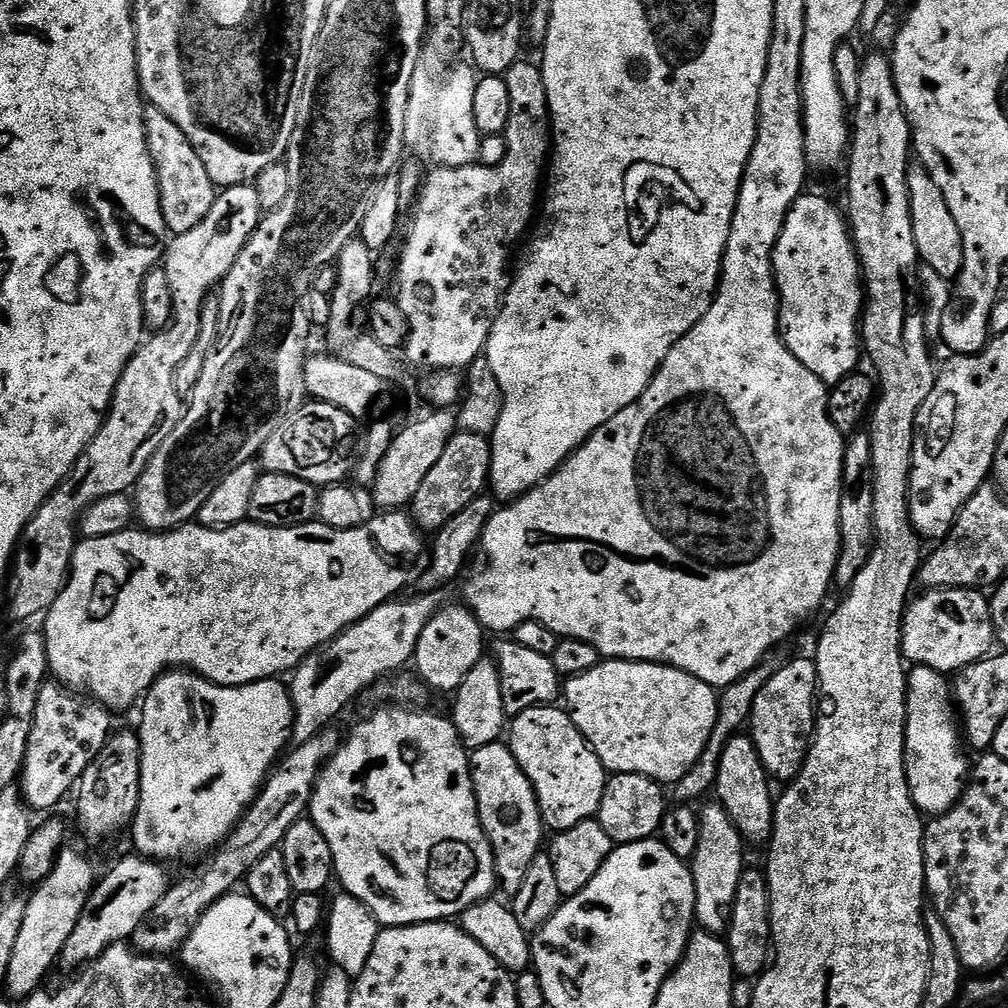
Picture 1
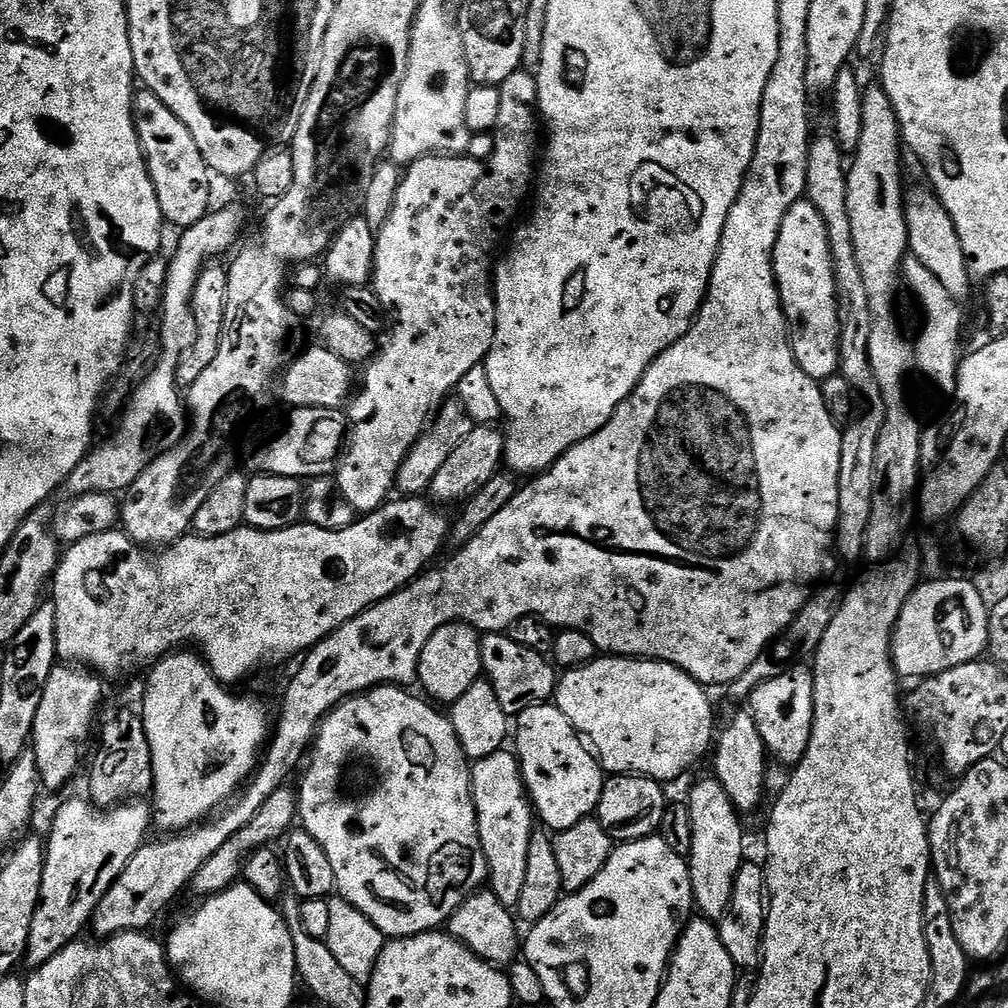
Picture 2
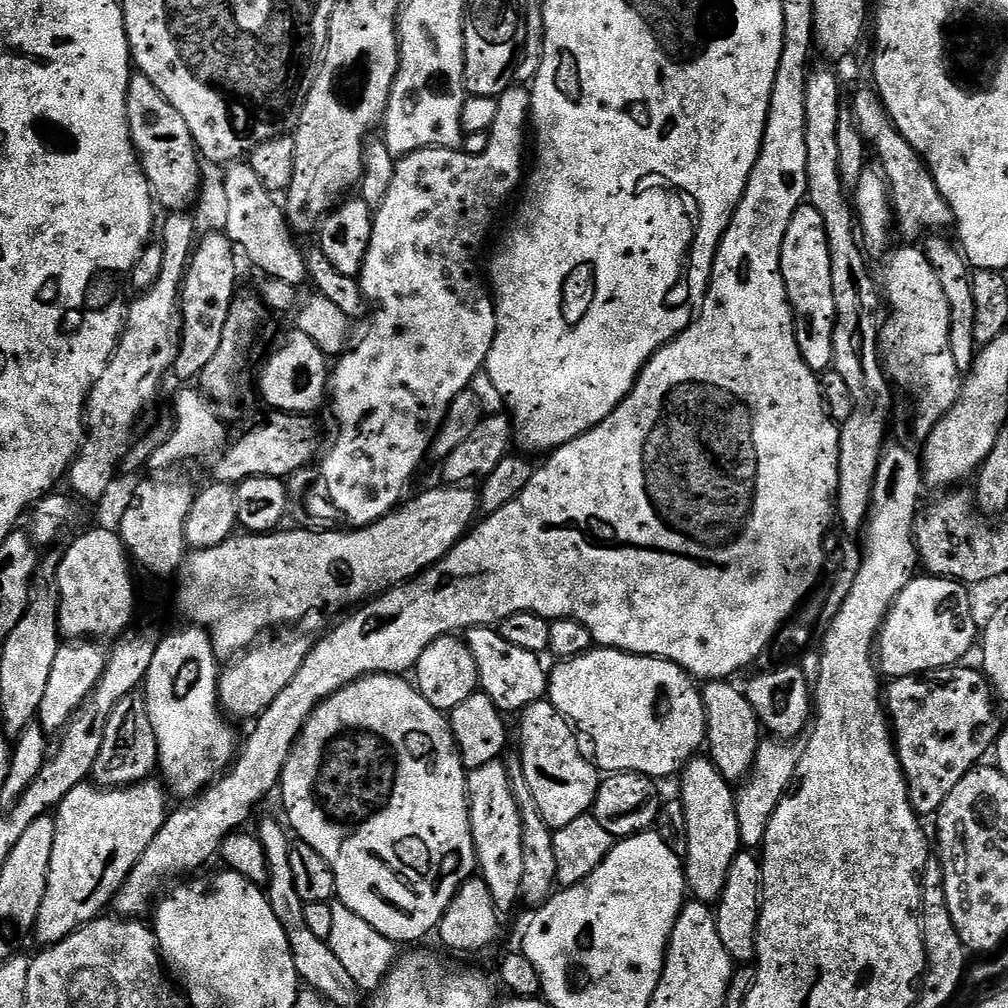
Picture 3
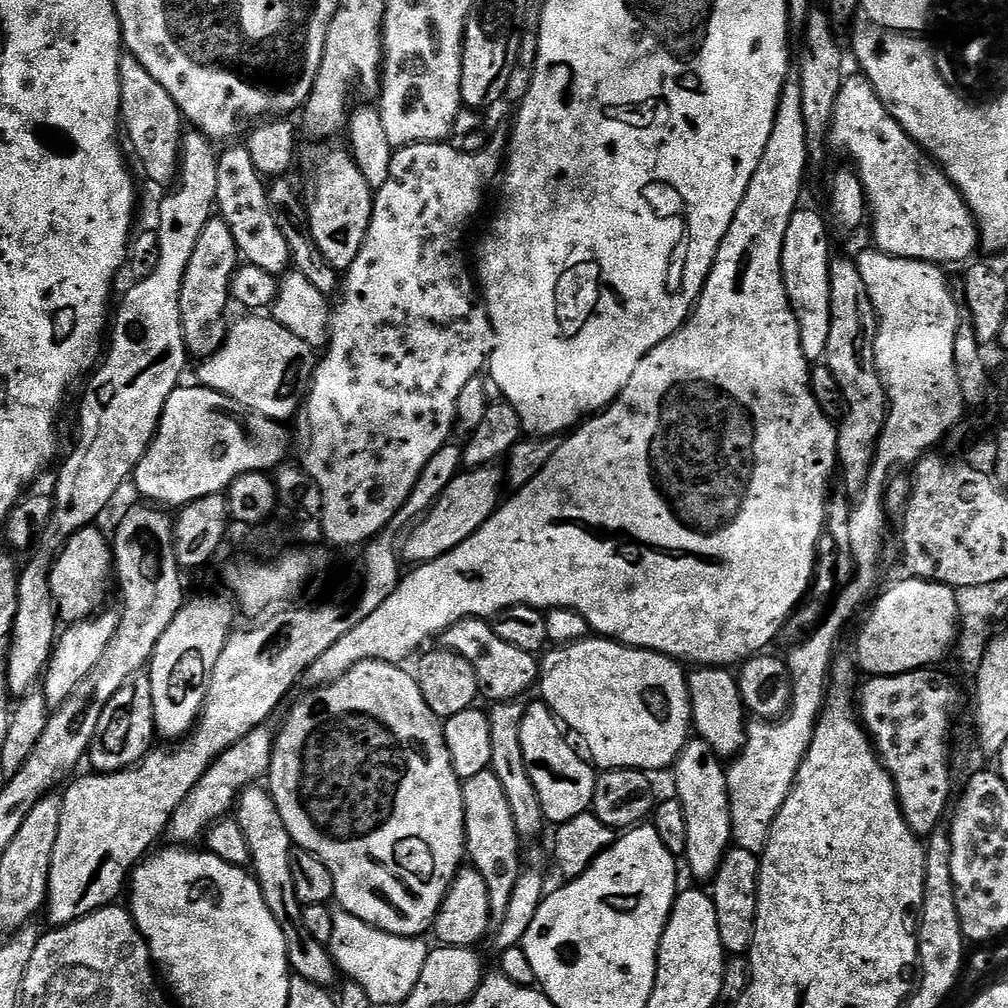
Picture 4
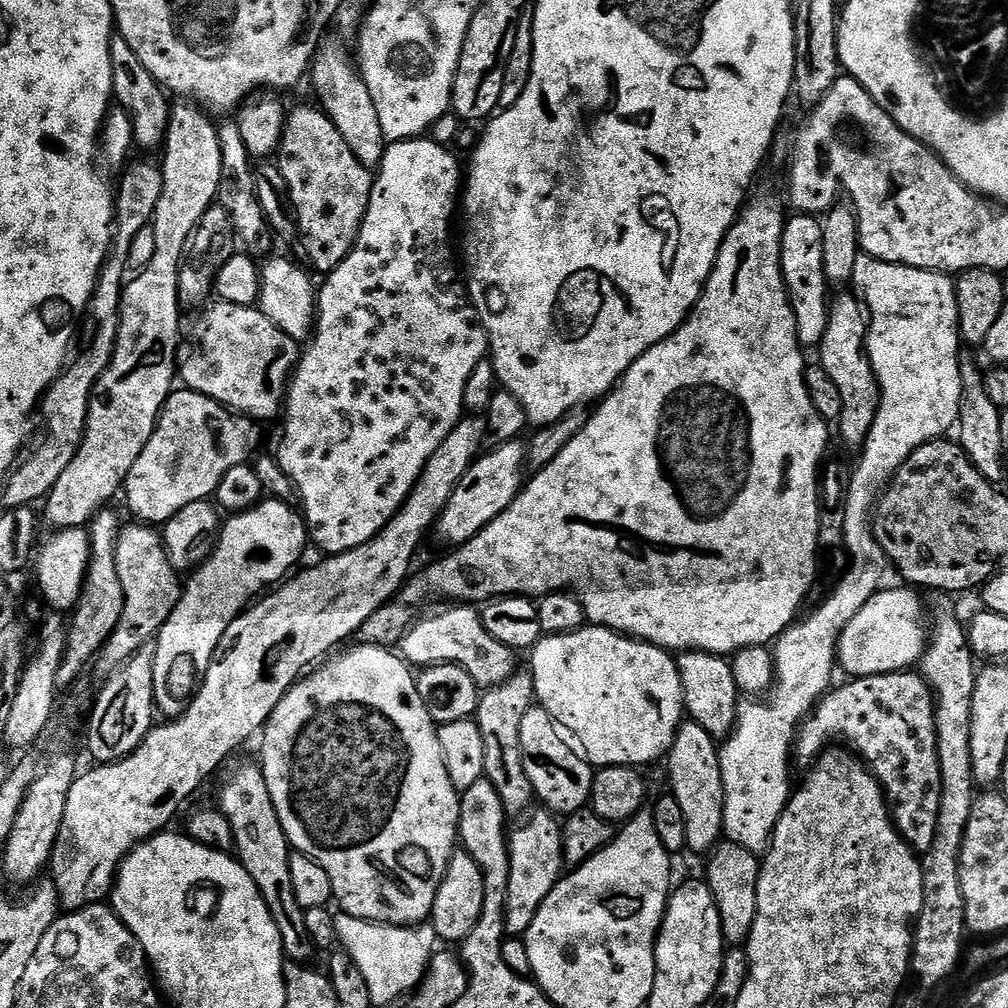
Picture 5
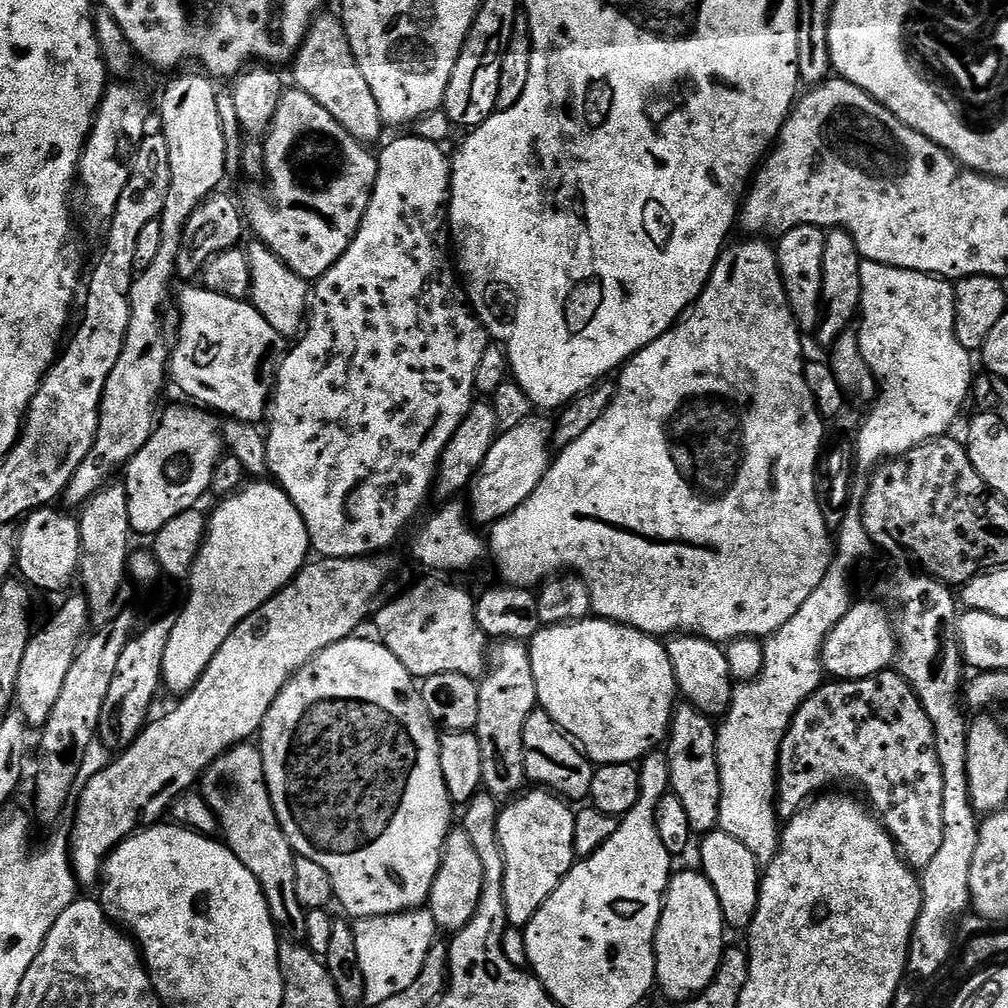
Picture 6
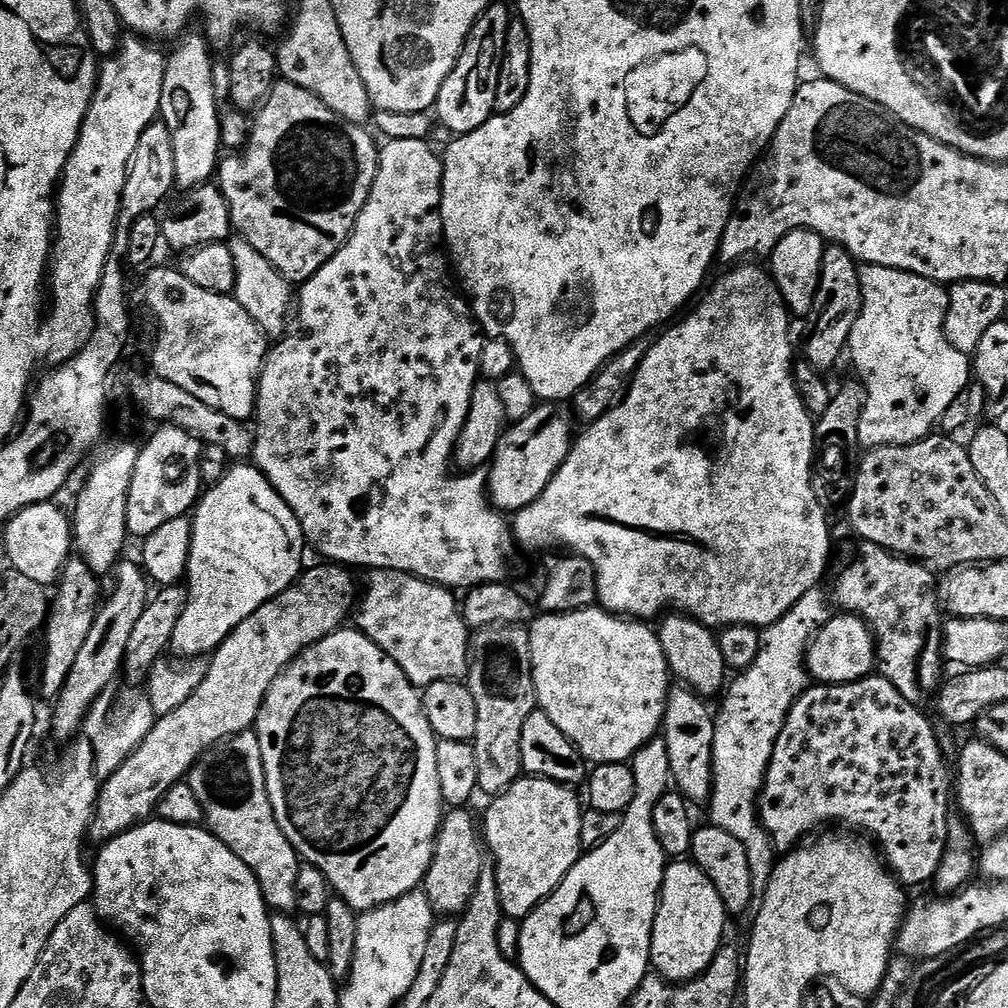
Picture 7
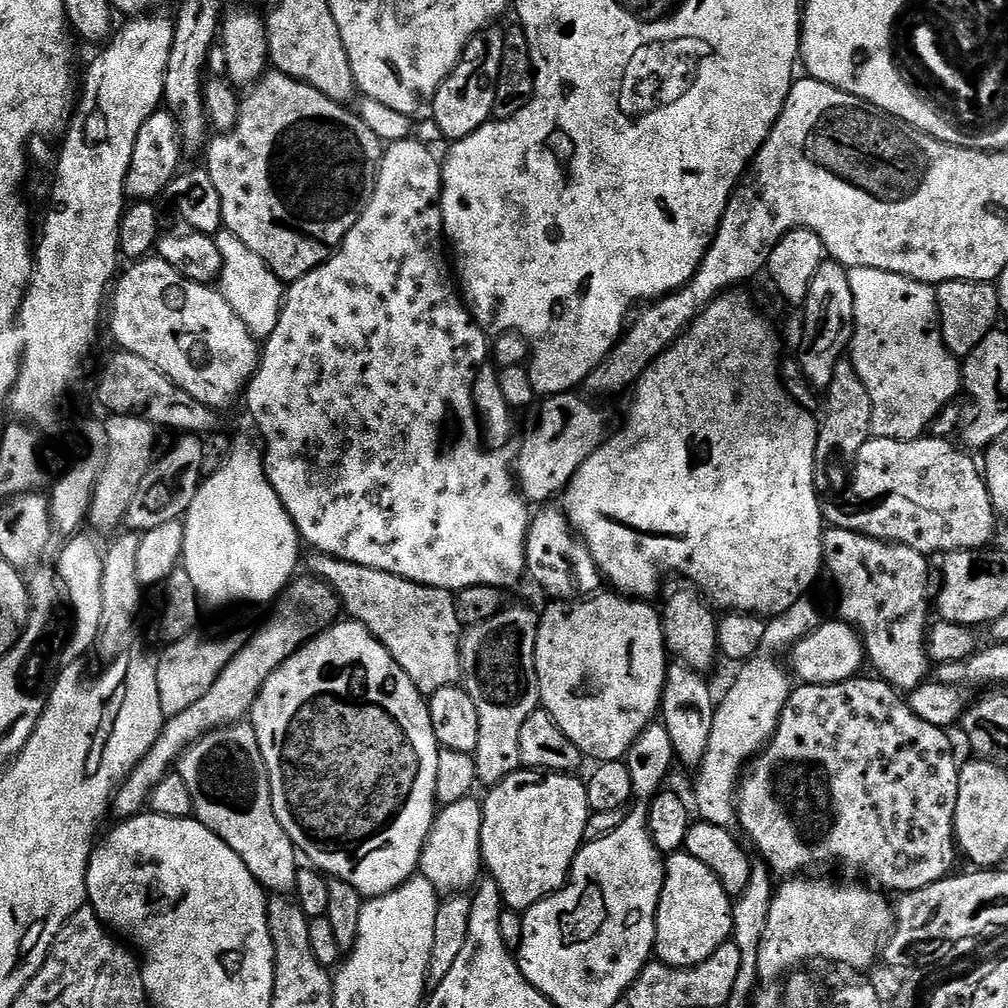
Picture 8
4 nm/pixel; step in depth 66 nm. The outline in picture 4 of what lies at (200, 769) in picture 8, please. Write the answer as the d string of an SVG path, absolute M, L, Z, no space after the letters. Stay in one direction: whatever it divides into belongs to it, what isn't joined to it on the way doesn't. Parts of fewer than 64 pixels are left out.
M251 786L244 789L234 805L234 818L242 834L246 834L246 846L250 846L252 859L250 868L260 883L262 898L266 898L266 906L270 906L270 914L274 914L274 922L282 926L289 969L295 975L306 978L306 982L314 982L318 986L331 989L337 983L336 962L332 959L331 951L325 945L319 944L306 931L306 925L302 922L304 905L298 902L294 877L290 875L290 854L294 845L286 830L286 822L282 822L282 814L278 814L278 806L272 800L272 794L267 787Z

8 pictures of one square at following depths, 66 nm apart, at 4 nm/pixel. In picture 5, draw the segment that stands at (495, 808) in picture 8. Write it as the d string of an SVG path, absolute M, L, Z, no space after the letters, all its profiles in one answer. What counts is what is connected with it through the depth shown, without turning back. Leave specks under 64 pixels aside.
M547 810L539 811L533 811L523 821L525 824L521 828L513 827L508 838L510 886L506 890L506 926L504 930L512 938L523 937L524 933L530 930L530 922L534 922L534 914L538 914L542 902L546 902L550 890L554 890L554 886L561 880L566 868L564 829L561 821Z

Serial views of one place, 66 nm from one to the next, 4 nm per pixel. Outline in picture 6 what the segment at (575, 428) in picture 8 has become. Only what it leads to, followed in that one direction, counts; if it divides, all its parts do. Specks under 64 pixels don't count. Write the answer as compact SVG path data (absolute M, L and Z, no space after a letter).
M533 414L526 418L526 422L514 426L514 430L500 432L490 446L486 462L482 462L480 473L472 479L466 493L471 519L477 525L491 526L497 520L506 518L506 514L518 510L518 506L522 506L522 502L526 502L526 498L530 498L530 494L538 490L538 482L542 482L542 478L548 473L548 452L550 453L554 431L553 421L548 421L544 416L547 415Z

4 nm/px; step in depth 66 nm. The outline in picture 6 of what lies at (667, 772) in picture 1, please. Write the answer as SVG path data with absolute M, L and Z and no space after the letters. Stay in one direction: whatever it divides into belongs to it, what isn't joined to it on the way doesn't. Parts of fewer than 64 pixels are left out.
M589 618L573 624L549 624L541 627L540 631L530 641L528 649L534 670L534 686L539 707L565 732L579 747L593 765L602 764L636 764L644 759L649 752L655 752L668 739L668 730L672 727L672 714L678 704L678 689L674 670L670 666L667 647L657 637L648 636L625 624L615 624L613 620Z

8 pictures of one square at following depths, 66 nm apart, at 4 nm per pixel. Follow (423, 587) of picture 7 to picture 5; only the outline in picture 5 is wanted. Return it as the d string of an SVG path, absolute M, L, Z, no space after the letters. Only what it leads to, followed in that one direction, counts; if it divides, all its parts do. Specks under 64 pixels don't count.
M457 603L445 608L448 608L445 612L436 612L421 620L419 617L404 633L404 639L400 641L398 648L409 665L423 670L436 664L457 664L462 670L466 670L466 674L470 674L470 678L474 678L476 687L481 690L497 688L516 675L517 653L498 642L486 630L481 613L473 605Z

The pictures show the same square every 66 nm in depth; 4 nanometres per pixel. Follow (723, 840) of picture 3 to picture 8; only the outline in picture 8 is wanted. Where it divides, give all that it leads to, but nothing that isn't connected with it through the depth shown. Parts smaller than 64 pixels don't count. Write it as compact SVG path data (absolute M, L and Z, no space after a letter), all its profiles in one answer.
M672 662L668 665L668 676L664 679L664 693L660 699L660 710L658 713L659 719L666 726L666 734L670 734L670 742L674 742L674 750L676 751L676 760L679 763L684 763L686 767L692 768L691 770L699 769L700 763L704 761L706 754L706 746L710 746L710 726L714 726L714 714L716 713L716 704L714 703L714 696L712 700L712 688L704 681L705 677L697 672L695 668L691 668L689 664L683 662Z

